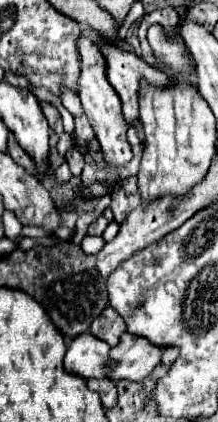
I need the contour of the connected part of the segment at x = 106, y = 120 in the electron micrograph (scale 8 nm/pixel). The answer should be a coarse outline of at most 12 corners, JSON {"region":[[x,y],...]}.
{"region":[[81,34],[79,98],[105,160],[131,160],[121,100],[97,42]]}

